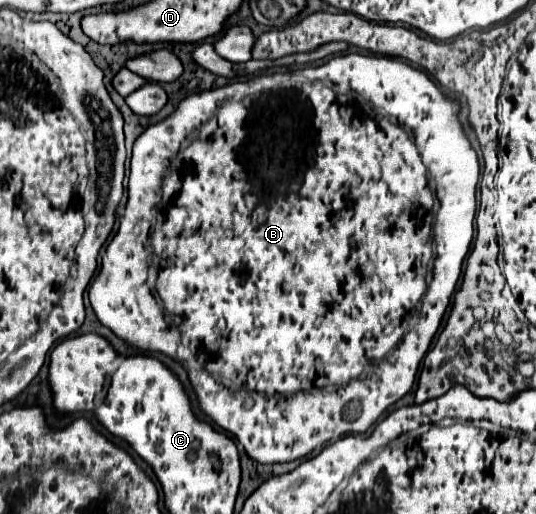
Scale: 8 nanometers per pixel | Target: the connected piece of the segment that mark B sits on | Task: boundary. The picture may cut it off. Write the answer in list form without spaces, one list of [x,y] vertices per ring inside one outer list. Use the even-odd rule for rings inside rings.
[[[359,53],[336,55],[325,65],[310,65],[291,71],[289,75],[277,73],[257,77],[253,81],[231,82],[221,89],[211,89],[187,97],[179,103],[173,115],[157,125],[147,127],[135,141],[127,185],[129,199],[119,219],[119,229],[105,249],[101,269],[89,287],[89,301],[97,319],[105,327],[141,351],[165,353],[181,361],[183,343],[189,349],[187,353],[191,353],[191,359],[185,359],[185,369],[189,371],[189,379],[201,409],[219,427],[233,433],[251,459],[263,465],[295,461],[345,435],[365,433],[393,403],[397,403],[413,387],[419,363],[441,325],[451,293],[461,275],[461,263],[473,239],[477,181],[477,155],[461,129],[457,119],[457,105],[447,99],[423,71],[409,67],[403,61],[367,57]],[[311,77],[319,77],[319,81],[311,83]],[[421,155],[427,155],[427,167],[423,165]],[[429,179],[435,181],[439,199],[439,211],[435,217],[429,215],[433,209],[433,195],[427,187]],[[151,235],[153,241],[157,241],[155,255],[161,257],[157,279],[161,301],[157,301],[147,285],[147,273],[151,265]],[[429,259],[433,259],[431,283],[425,281]]]

